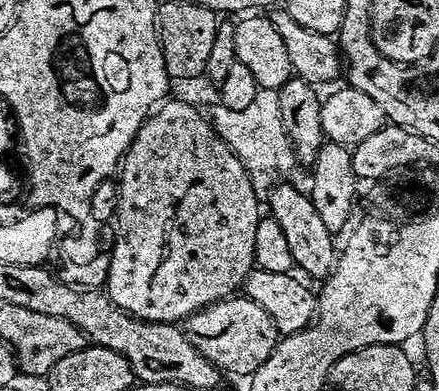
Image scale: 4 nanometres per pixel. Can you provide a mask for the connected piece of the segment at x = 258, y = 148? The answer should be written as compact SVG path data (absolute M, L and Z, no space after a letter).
M259 89L257 95L253 97L253 102L249 103L243 111L235 111L227 108L222 103L215 103L211 113L209 109L209 119L218 135L235 154L241 159L242 165L246 167L250 175L251 182L254 183L254 191L260 199L268 198L272 190L286 177L294 168L296 169L298 161L295 157L295 149L285 132L282 122L281 106L278 104L279 92L276 89Z

